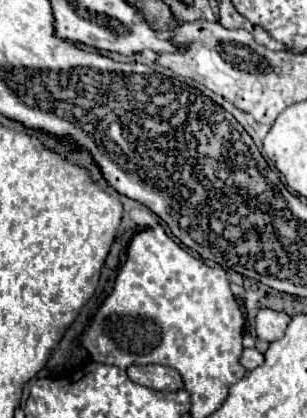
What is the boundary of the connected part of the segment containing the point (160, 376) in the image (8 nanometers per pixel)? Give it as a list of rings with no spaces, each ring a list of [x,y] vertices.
[[[130,366],[128,376],[132,382],[158,392],[178,392],[182,390],[182,378],[176,370],[166,366]]]

